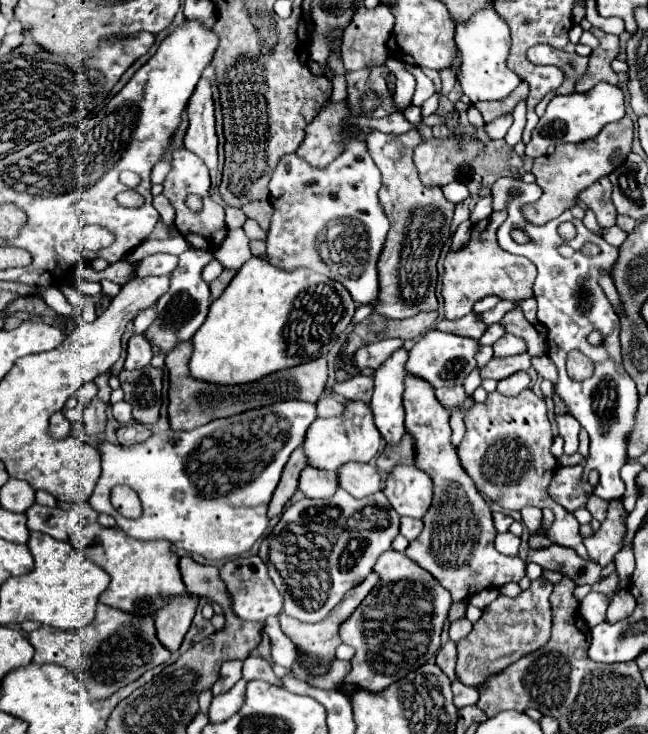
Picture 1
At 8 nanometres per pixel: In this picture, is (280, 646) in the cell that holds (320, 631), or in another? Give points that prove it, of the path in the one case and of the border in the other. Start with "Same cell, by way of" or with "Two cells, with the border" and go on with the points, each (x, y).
Two cells, with the border (280, 614), (279, 618), (281, 628), (283, 629), (285, 636), (291, 642), (293, 642), (293, 644), (295, 644), (295, 648), (297, 648), (299, 654)

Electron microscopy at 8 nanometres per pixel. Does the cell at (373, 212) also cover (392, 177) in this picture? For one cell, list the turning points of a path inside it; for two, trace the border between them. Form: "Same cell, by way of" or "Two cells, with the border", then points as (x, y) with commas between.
Two cells, with the border (366, 141), (369, 154), (381, 173), (382, 180), (378, 197), (385, 209), (387, 218), (390, 220), (390, 230), (378, 261), (380, 292)

